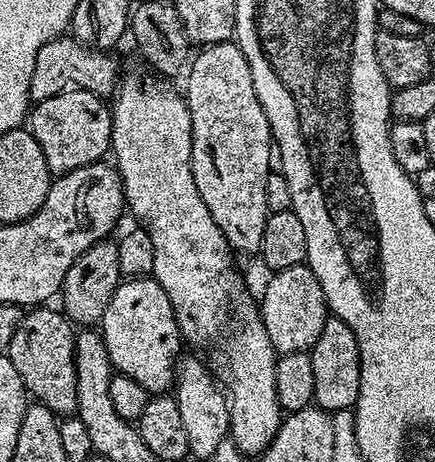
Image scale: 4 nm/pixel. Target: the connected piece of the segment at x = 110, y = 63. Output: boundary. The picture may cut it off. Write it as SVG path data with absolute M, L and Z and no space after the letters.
M74 37L51 39L35 58L33 77L29 81L30 98L35 103L40 103L68 89L91 91L100 97L111 97L117 90L118 75L119 63L106 50L86 47Z

